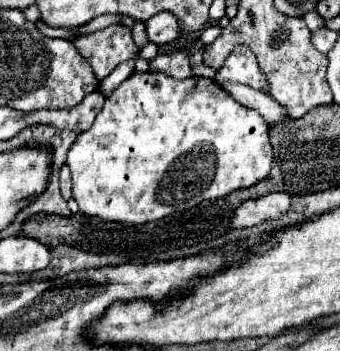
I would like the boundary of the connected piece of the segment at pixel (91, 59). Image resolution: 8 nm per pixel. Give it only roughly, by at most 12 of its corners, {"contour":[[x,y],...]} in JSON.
{"contour":[[109,25],[73,39],[103,79],[137,57],[131,29]]}

